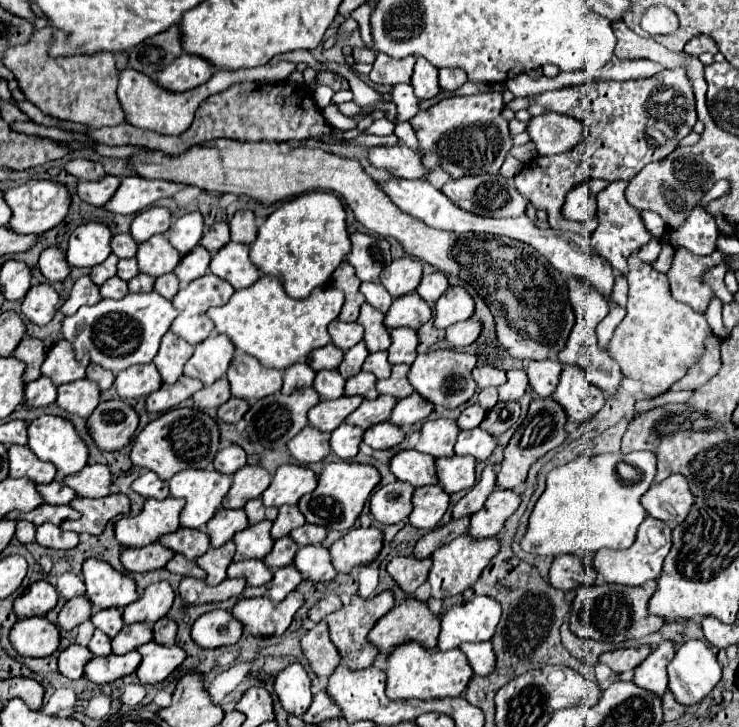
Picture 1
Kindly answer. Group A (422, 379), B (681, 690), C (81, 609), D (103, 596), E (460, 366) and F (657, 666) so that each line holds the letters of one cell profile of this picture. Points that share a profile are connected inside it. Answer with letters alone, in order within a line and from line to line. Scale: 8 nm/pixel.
A E
B
C
D
F

